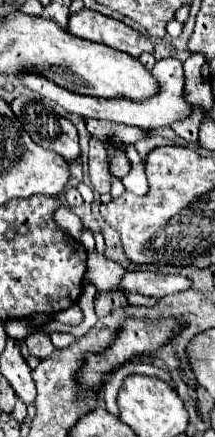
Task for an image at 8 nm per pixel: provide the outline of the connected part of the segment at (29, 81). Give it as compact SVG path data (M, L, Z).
M164 58L164 60L156 62L156 66L152 69L152 76L160 84L160 94L154 96L152 100L144 102L144 104L134 104L130 100L100 100L100 98L92 98L92 96L80 96L80 94L74 94L74 92L68 92L66 88L60 88L58 84L54 84L52 80L48 80L46 76L42 76L38 72L24 70L24 72L16 74L20 84L30 88L32 92L36 92L36 94L40 94L44 98L54 100L56 104L60 104L70 114L78 114L82 118L104 118L104 120L114 120L114 122L122 122L122 124L134 124L134 126L140 126L140 128L170 126L174 120L186 118L190 114L190 108L182 100L182 86L184 86L182 62L174 60L174 58Z

